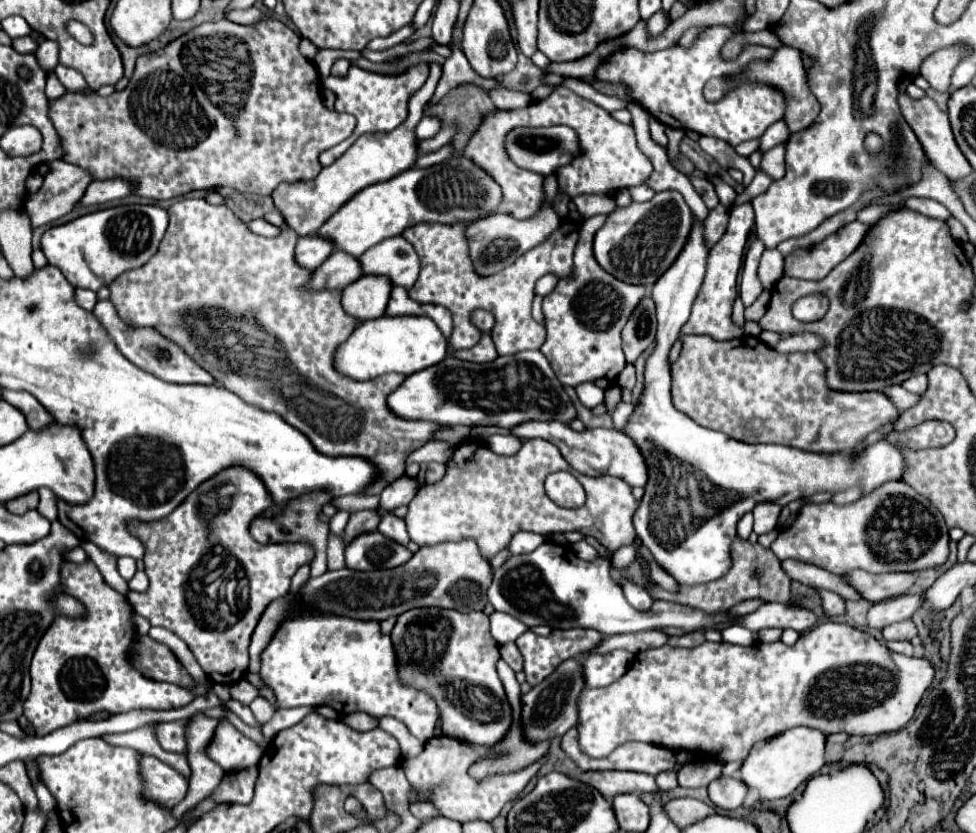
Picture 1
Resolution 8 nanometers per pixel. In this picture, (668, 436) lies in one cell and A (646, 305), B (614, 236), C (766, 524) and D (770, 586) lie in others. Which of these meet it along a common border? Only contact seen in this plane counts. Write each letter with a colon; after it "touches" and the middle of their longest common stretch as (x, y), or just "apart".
A: touches (656, 319)
B: touches (677, 255)
C: touches (767, 501)
D: touches (722, 576)

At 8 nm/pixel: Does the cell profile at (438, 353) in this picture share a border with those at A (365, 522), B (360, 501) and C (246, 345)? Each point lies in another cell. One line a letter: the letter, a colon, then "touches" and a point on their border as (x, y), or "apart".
A: apart
B: apart
C: touches (351, 377)

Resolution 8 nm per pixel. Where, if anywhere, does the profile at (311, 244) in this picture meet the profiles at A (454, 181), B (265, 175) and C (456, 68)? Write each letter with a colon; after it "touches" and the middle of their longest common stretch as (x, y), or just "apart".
A: touches (326, 239)
B: apart
C: apart

